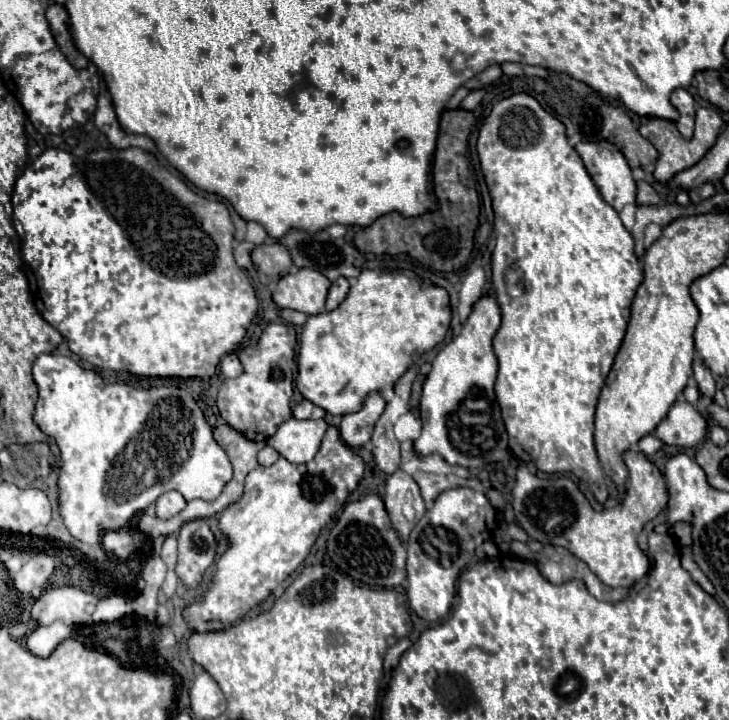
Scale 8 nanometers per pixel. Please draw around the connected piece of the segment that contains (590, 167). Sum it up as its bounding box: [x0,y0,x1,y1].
[575,142,637,212]

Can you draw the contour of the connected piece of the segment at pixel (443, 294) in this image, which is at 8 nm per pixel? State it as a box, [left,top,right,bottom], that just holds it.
[297,270,449,416]

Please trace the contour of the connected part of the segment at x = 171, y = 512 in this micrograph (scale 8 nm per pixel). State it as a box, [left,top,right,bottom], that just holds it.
[155,492,185,520]

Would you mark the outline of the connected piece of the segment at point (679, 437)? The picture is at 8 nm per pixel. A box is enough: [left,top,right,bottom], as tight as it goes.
[653,402,707,448]

